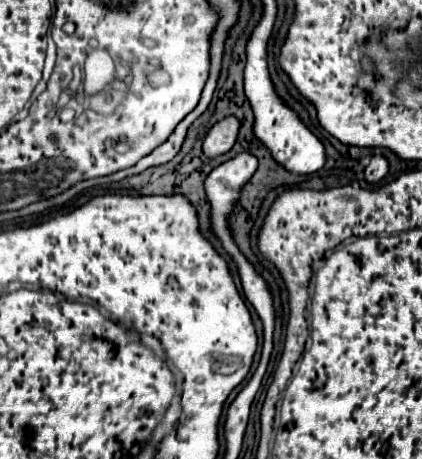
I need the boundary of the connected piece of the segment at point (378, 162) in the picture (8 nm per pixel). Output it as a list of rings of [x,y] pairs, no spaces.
[[[374,154],[370,158],[370,164],[364,170],[364,178],[374,184],[374,182],[382,180],[386,176],[386,172],[388,172],[388,160],[382,154]]]

